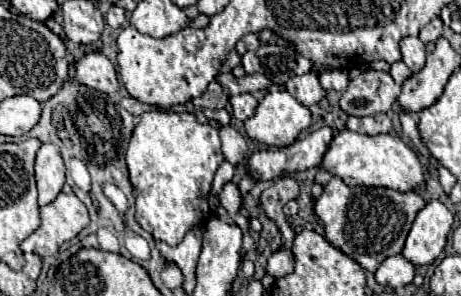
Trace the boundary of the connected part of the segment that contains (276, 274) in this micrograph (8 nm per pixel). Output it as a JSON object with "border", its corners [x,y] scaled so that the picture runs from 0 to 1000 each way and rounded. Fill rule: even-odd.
{"border":[[[601,845],[592,851],[592,865],[584,872],[584,892],[579,892],[579,926],[592,932],[592,939],[614,939],[623,926],[636,919],[636,858],[631,845]]]}

